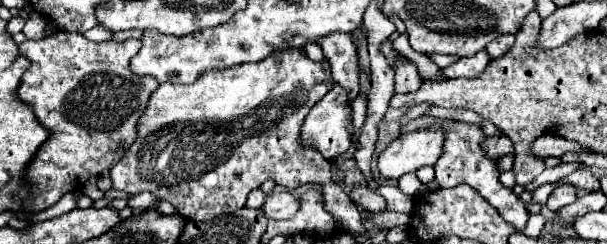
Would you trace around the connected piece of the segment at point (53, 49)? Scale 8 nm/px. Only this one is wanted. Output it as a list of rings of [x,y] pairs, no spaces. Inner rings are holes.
[[[56,32],[42,40],[26,40],[18,48],[32,62],[22,76],[18,98],[32,106],[40,124],[50,130],[50,138],[26,170],[32,186],[28,208],[40,212],[66,192],[82,190],[86,178],[100,176],[124,156],[136,140],[138,118],[160,84],[154,76],[136,76],[130,70],[130,60],[142,48],[140,40],[90,42],[78,32]]]

